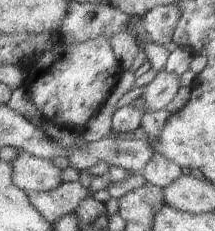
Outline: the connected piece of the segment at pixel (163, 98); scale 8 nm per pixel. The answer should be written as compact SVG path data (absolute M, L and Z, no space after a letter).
M167 70L159 72L157 77L144 88L141 99L145 103L145 111L154 112L165 109L179 93L181 79L175 73L167 73Z

